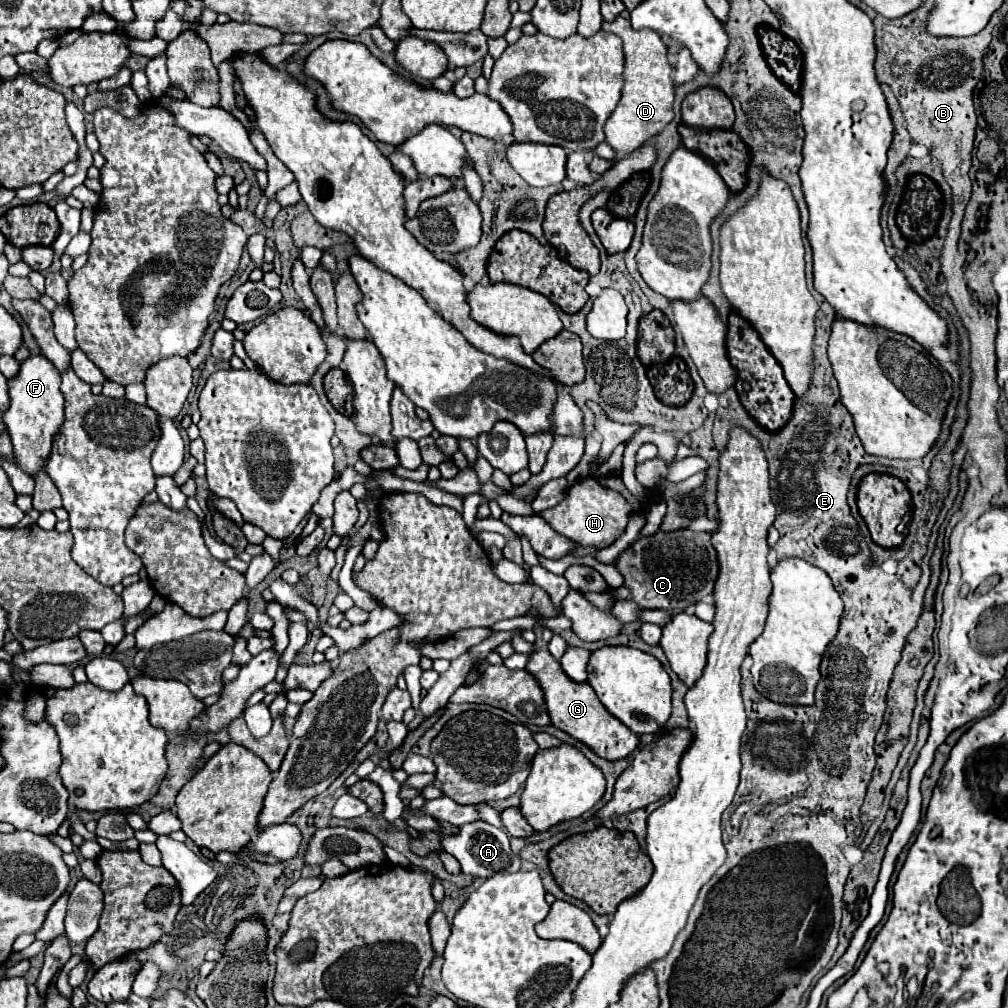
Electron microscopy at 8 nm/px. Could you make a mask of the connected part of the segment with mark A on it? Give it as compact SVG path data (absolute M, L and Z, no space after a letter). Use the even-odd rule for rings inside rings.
M484 821L462 825L458 835L450 835L444 839L444 851L458 859L458 863L462 865L462 873L472 875L472 877L488 879L496 873L514 873L520 869L520 859L518 855L512 853L506 831Z

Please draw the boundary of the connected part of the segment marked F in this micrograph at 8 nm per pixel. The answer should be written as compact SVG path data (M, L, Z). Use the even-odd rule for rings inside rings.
M44 355L28 357L20 365L20 373L8 381L8 393L10 409L4 413L4 423L12 439L14 461L24 473L36 477L46 467L46 459L52 451L52 439L64 423L64 395L60 391L60 373Z

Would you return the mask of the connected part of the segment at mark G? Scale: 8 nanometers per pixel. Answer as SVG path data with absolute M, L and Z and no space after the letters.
M536 625L534 633L536 633L538 651L530 655L530 663L526 671L530 671L544 689L544 699L548 705L548 713L552 717L552 725L566 731L570 737L582 741L606 761L620 761L626 759L630 753L634 753L640 745L640 737L634 731L630 731L626 725L622 725L618 719L614 719L606 711L606 707L602 707L600 699L594 695L594 689L588 683L574 683L568 679L566 673L560 671L560 663L546 649L554 633L544 625Z

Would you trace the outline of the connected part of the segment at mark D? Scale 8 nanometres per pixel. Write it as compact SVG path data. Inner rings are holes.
M618 17L614 23L604 23L604 31L610 31L624 41L626 69L624 69L624 89L618 107L612 111L604 125L606 143L618 153L632 153L642 147L646 141L654 139L672 119L674 103L674 83L672 83L672 65L668 63L668 47L662 43L662 37L650 29L634 29L628 19Z

